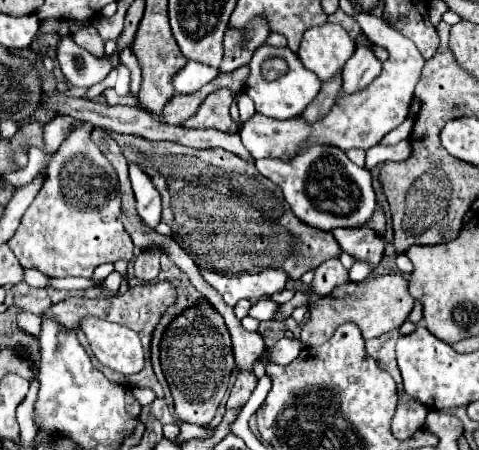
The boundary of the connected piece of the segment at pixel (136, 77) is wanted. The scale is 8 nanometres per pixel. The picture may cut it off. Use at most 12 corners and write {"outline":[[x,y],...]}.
{"outline":[[130,48],[120,52],[124,62],[132,72],[130,90],[138,94],[140,90],[140,66]]}

